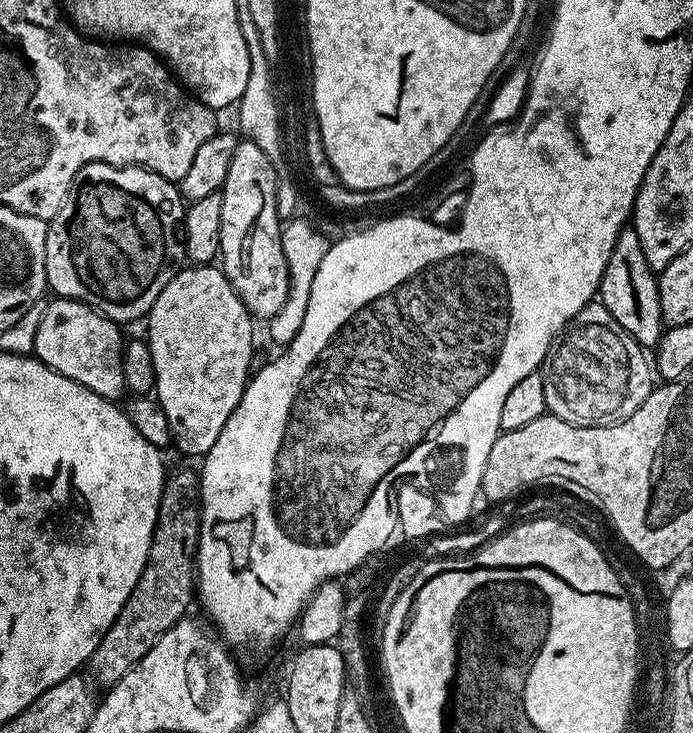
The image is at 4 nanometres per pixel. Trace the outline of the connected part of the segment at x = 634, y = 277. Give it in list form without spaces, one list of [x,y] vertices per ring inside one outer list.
[[[621,228],[614,248],[610,250],[610,262],[606,262],[606,270],[602,274],[598,300],[606,310],[610,310],[610,314],[614,314],[614,322],[622,326],[624,336],[628,340],[637,340],[645,350],[655,349],[666,327],[658,298],[659,285],[657,273],[650,262],[646,262],[646,254],[642,254],[642,242],[638,242],[635,228]]]

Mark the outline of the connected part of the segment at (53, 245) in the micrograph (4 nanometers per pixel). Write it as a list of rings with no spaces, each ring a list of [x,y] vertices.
[[[94,162],[82,166],[78,174],[74,174],[74,182],[70,182],[70,190],[66,194],[66,202],[62,202],[62,210],[54,214],[54,218],[48,221],[48,233],[46,234],[46,278],[48,288],[56,291],[57,297],[66,300],[80,300],[83,304],[88,304],[91,308],[97,308],[103,316],[108,316],[111,320],[125,322],[124,320],[136,320],[147,317],[148,312],[154,306],[158,294],[166,290],[166,282],[174,278],[178,271],[178,265],[185,255],[184,246],[178,233],[182,228],[182,221],[186,211],[185,201],[182,199],[180,189],[173,181],[162,178],[157,172],[152,172],[149,168],[138,168],[135,166],[121,166],[119,164],[103,164]]]

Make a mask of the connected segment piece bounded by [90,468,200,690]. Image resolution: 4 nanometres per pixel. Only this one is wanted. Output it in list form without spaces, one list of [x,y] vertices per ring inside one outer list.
[[[184,468],[181,472],[176,472],[167,477],[164,482],[164,493],[158,506],[158,518],[156,519],[156,529],[150,542],[150,554],[130,598],[126,598],[126,606],[114,618],[110,630],[98,642],[90,661],[92,668],[91,679],[97,685],[101,684],[101,689],[107,690],[126,674],[143,658],[158,642],[158,638],[170,626],[174,626],[180,620],[189,615],[188,607],[194,604],[196,590],[196,548],[200,545],[200,478],[195,471]]]

